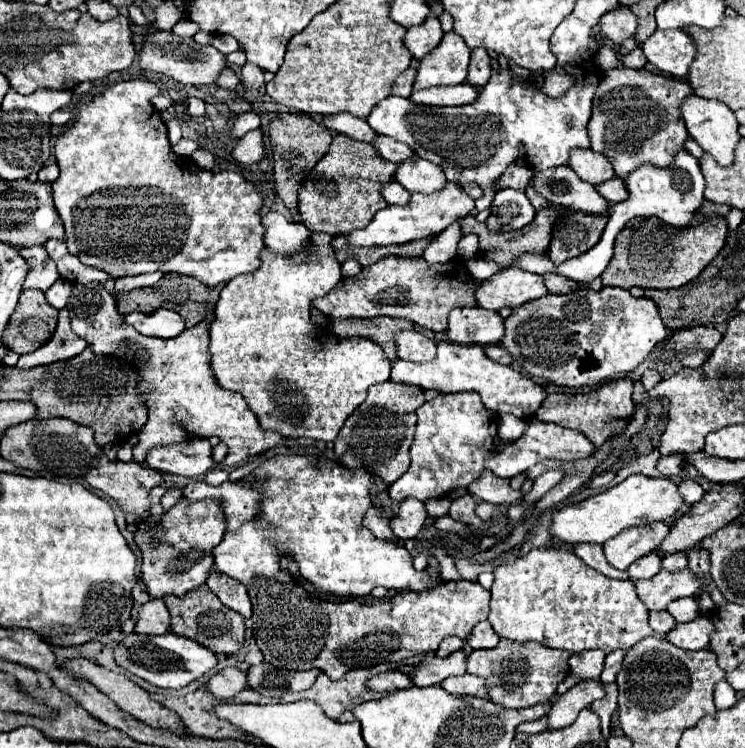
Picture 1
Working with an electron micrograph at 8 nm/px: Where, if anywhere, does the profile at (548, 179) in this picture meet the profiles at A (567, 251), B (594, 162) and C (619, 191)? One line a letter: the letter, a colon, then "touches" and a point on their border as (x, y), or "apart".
A: touches (589, 213)
B: touches (579, 176)
C: touches (601, 195)

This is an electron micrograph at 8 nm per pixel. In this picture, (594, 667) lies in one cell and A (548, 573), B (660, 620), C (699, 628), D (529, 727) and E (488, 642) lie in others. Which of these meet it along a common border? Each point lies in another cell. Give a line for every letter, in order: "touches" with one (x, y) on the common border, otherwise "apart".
A: touches (590, 649)
B: apart
C: apart
D: apart
E: apart

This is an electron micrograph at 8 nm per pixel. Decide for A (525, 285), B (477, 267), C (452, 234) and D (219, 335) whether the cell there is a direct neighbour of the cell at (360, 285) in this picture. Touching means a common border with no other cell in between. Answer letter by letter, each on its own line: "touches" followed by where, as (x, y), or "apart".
A: touches (474, 294)
B: touches (469, 272)
C: touches (437, 262)
D: touches (326, 294)

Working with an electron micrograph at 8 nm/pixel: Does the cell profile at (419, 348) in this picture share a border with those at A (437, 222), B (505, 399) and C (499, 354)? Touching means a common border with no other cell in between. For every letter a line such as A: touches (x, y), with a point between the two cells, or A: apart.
A: apart
B: touches (420, 362)
C: apart

